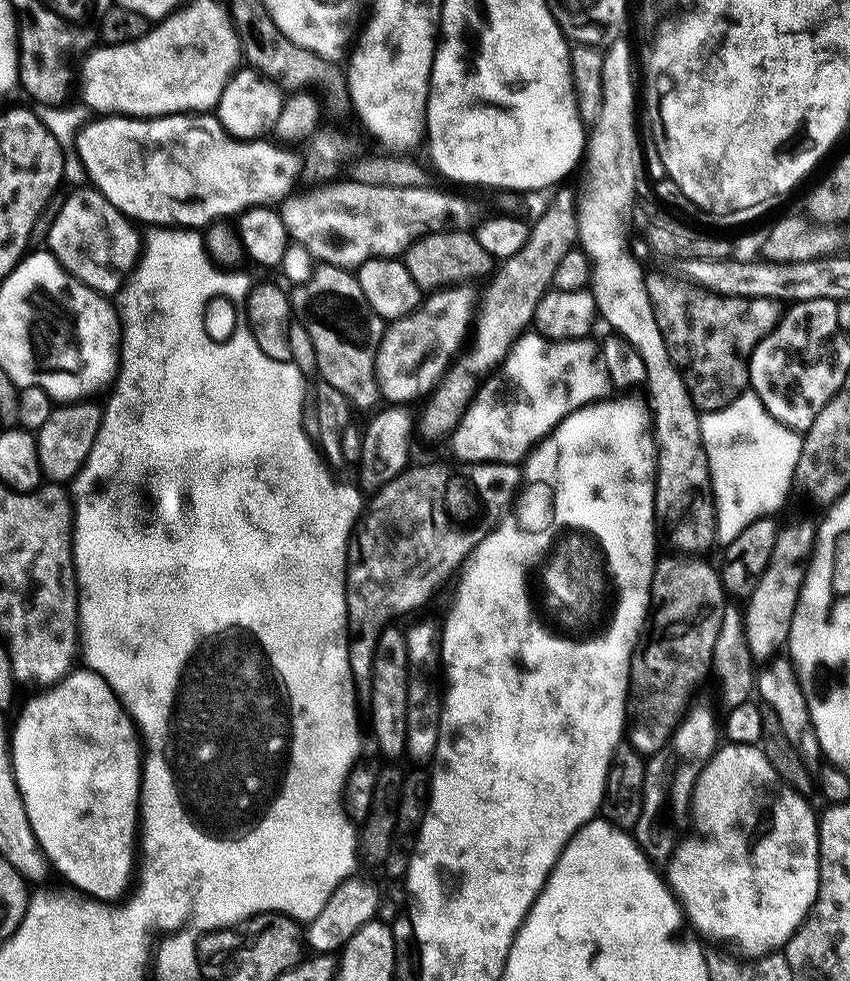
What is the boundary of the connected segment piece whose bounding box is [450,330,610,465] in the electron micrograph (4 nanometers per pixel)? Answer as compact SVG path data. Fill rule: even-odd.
M535 330L517 338L498 374L481 383L465 410L450 443L457 461L470 464L511 464L523 461L529 450L571 412L605 399L610 392L602 348L592 338L547 340Z

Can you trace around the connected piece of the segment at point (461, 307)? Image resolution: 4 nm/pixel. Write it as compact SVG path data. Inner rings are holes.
M468 286L441 288L425 295L410 314L391 321L385 327L384 337L376 351L376 381L381 397L389 405L411 405L411 400L427 397L439 383L461 349L460 342L463 338L465 341L474 306L472 290Z

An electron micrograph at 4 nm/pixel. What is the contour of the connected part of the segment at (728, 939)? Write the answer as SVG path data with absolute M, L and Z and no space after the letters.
M729 744L717 747L714 755L706 762L702 774L698 774L696 785L692 788L692 802L690 805L690 821L692 820L692 833L677 843L674 854L666 865L666 883L676 896L680 907L684 909L685 917L693 929L705 941L713 940L713 945L729 944L733 953L744 958L759 958L779 953L784 945L795 932L800 924L808 916L812 904L818 894L818 882L820 881L820 833L818 831L818 816L808 805L805 797L799 796L795 790L770 766L763 747L755 744Z

